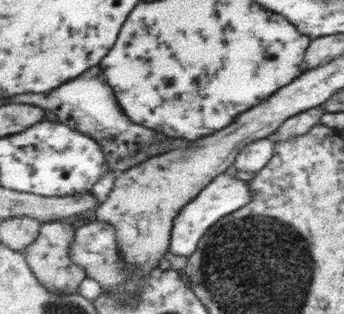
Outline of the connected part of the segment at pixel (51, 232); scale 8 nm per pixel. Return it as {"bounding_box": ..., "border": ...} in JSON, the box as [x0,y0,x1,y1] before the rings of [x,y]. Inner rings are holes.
{"bounding_box":[25,220,88,294],"border":[[[70,220],[44,222],[37,239],[25,251],[30,268],[38,276],[41,283],[45,284],[51,291],[60,294],[77,294],[81,281],[88,277],[86,269],[75,263],[72,259],[72,253],[70,253],[71,245],[75,243],[75,234],[76,229],[73,229],[73,223]]]}

